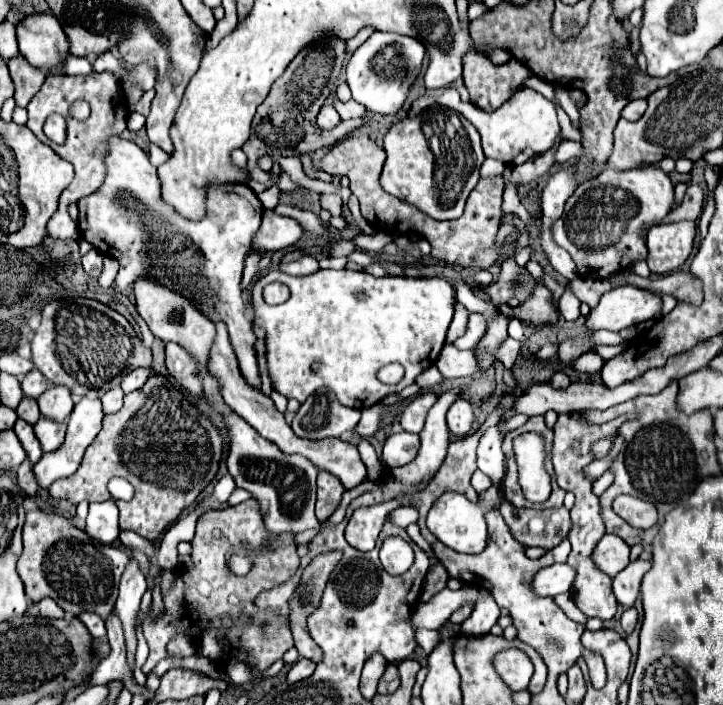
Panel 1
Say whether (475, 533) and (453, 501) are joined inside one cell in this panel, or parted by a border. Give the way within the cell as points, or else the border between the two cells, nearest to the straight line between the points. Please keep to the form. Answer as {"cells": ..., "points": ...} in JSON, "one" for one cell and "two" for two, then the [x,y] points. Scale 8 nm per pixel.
{"cells":"one","points":[[465,517]]}

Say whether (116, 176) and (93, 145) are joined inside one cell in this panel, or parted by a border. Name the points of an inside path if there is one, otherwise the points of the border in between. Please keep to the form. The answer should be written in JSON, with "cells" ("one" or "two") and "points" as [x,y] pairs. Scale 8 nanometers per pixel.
{"cells":"two","points":[[78,203],[81,198],[96,192],[97,188],[103,183],[106,174],[104,163],[104,155],[106,154],[105,144],[111,136],[120,136]]}

